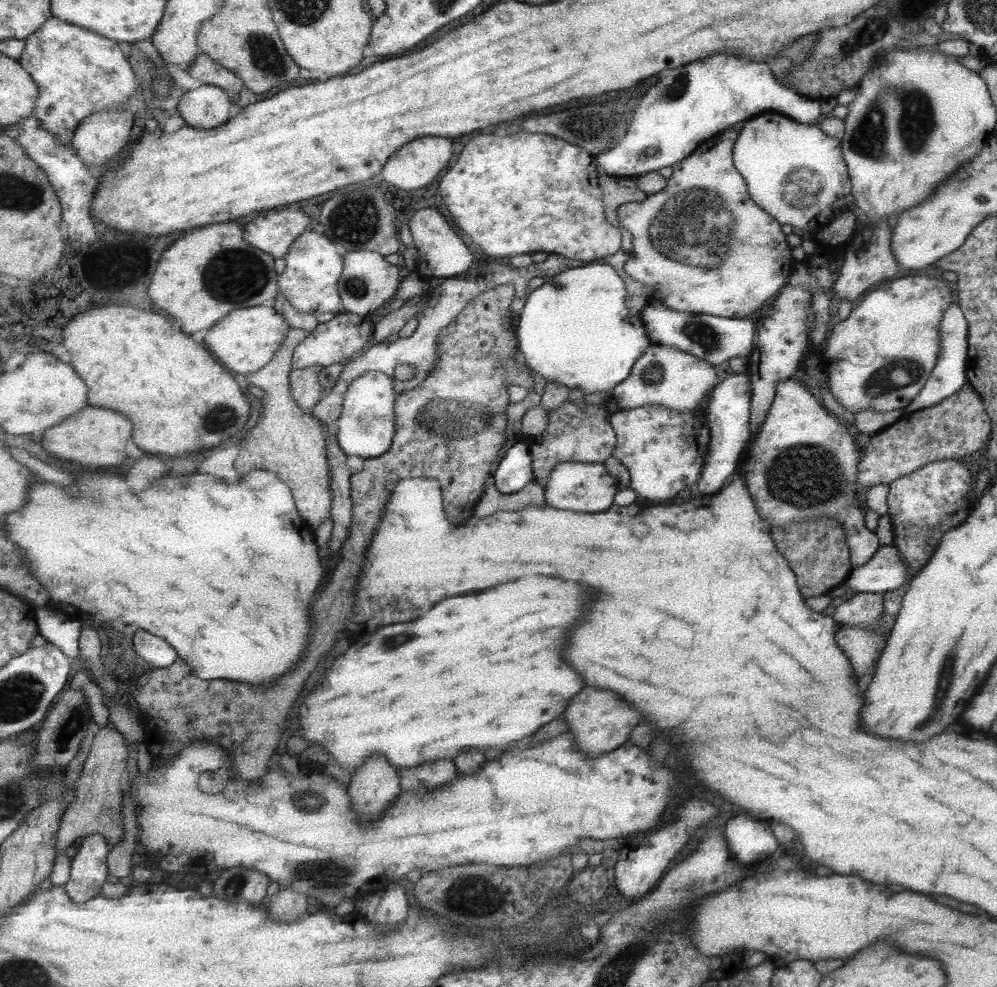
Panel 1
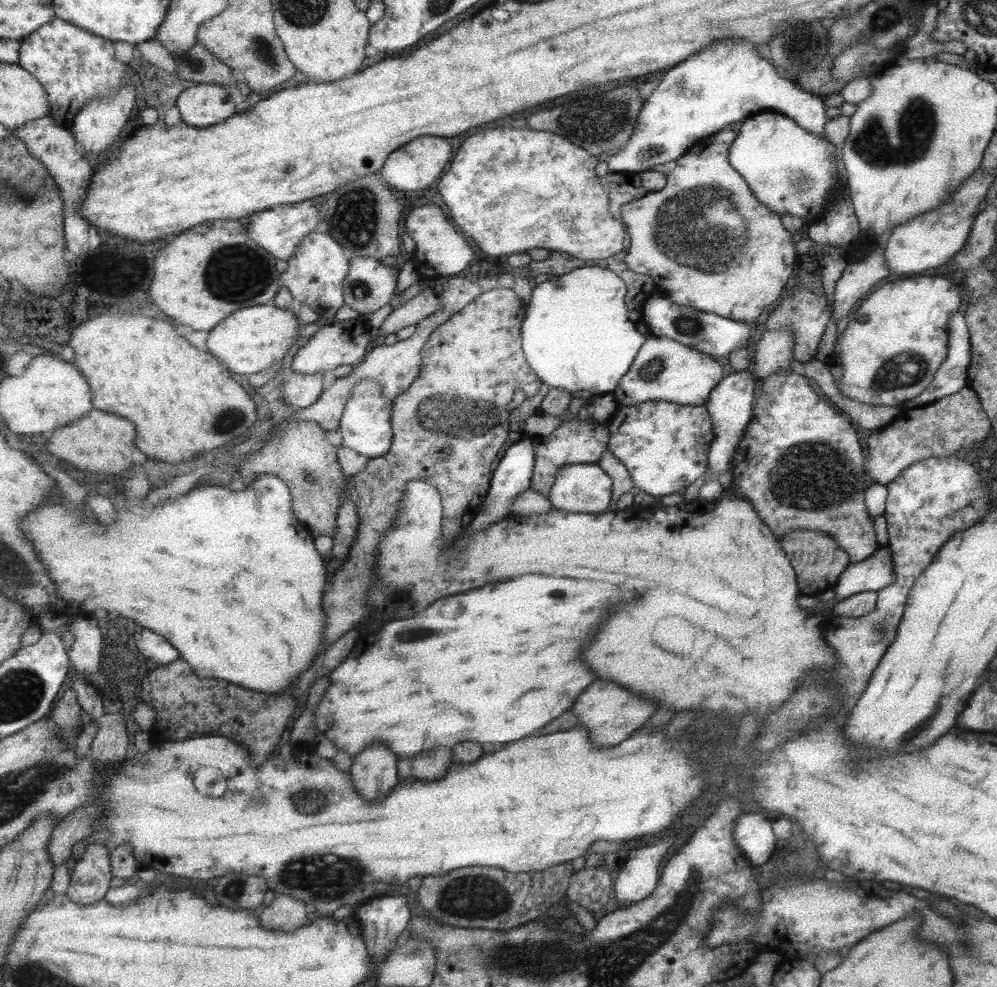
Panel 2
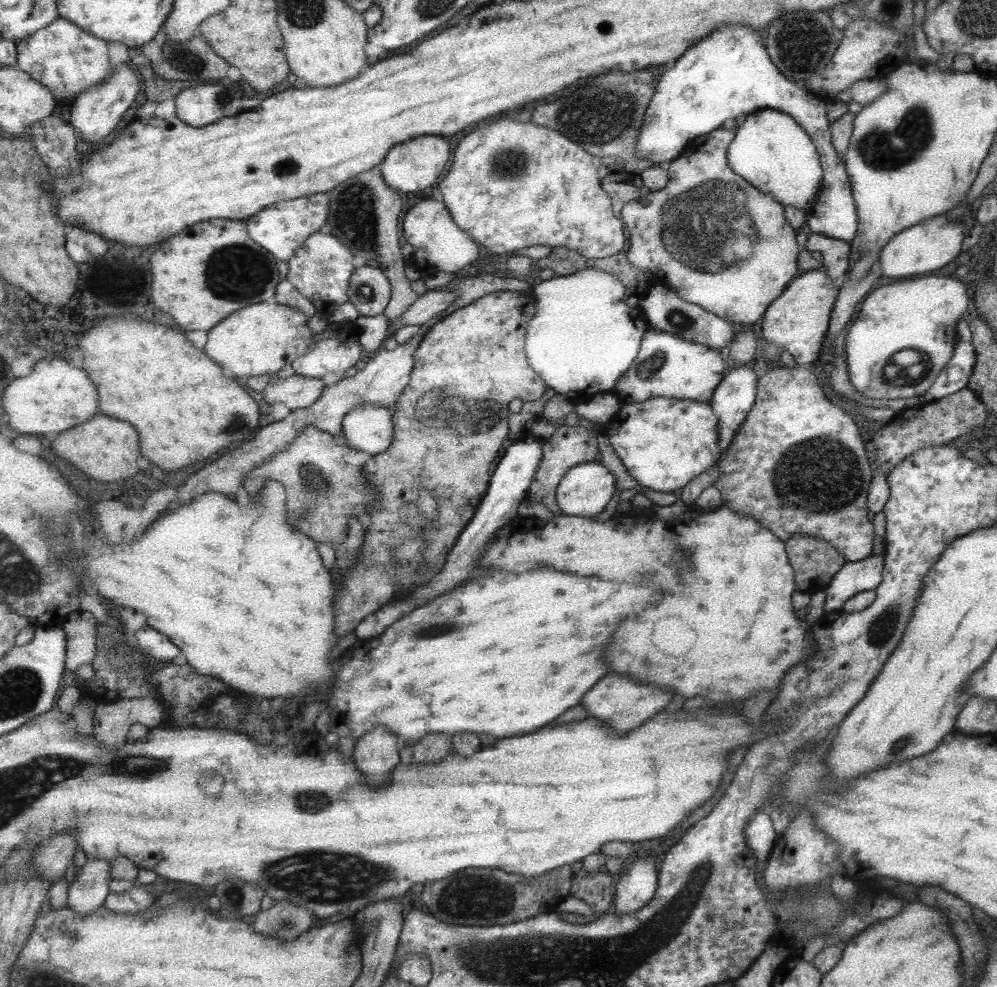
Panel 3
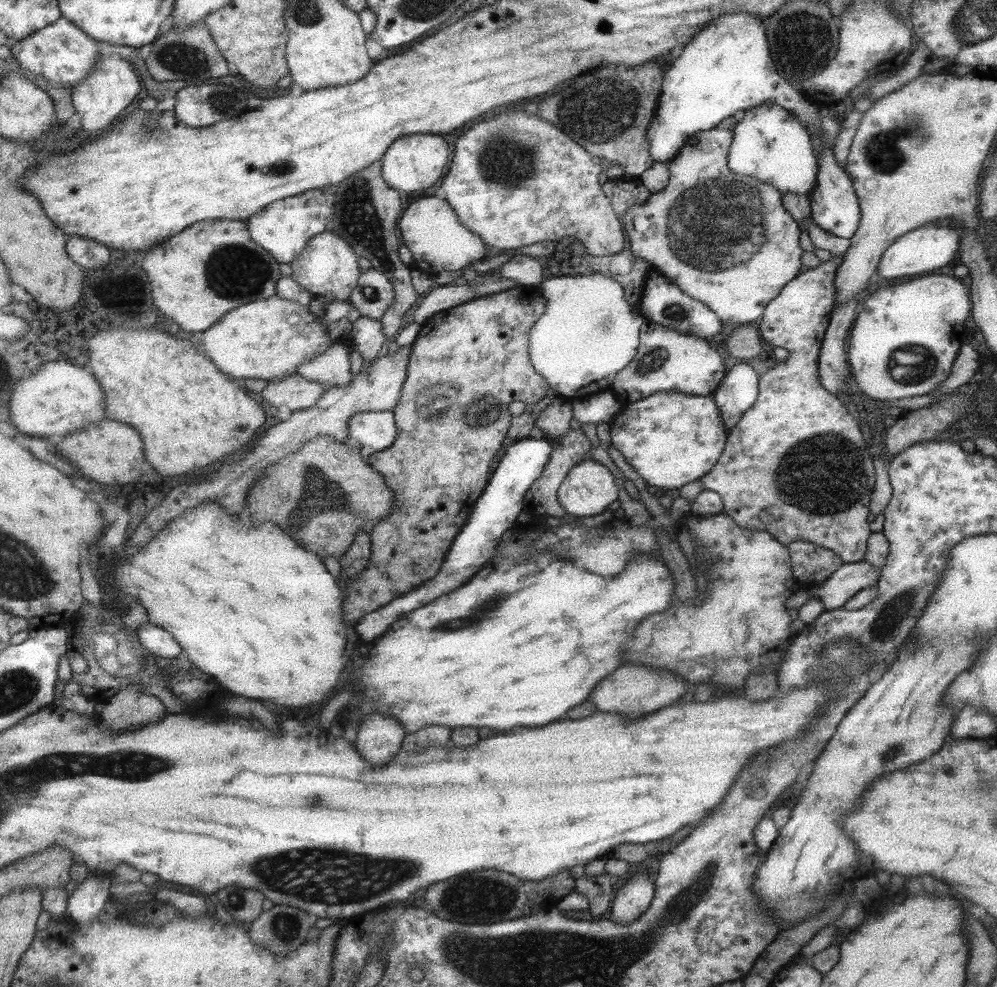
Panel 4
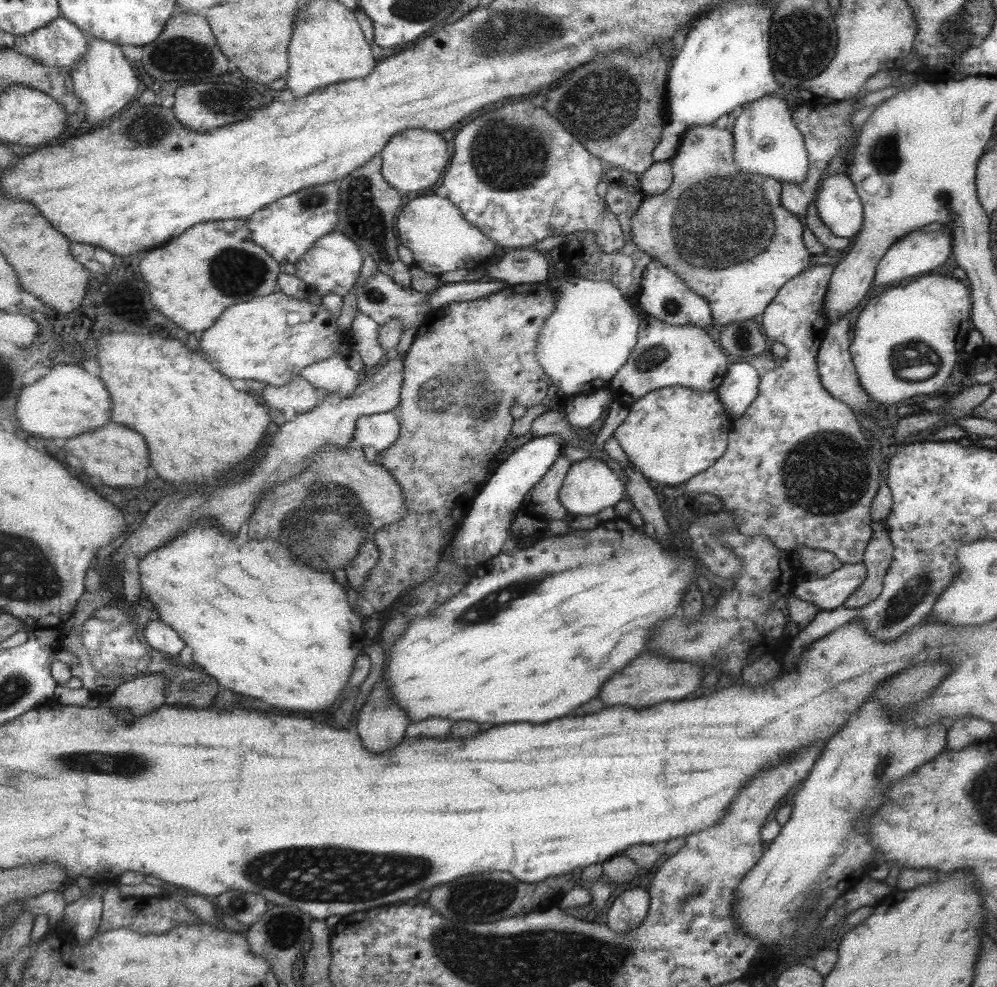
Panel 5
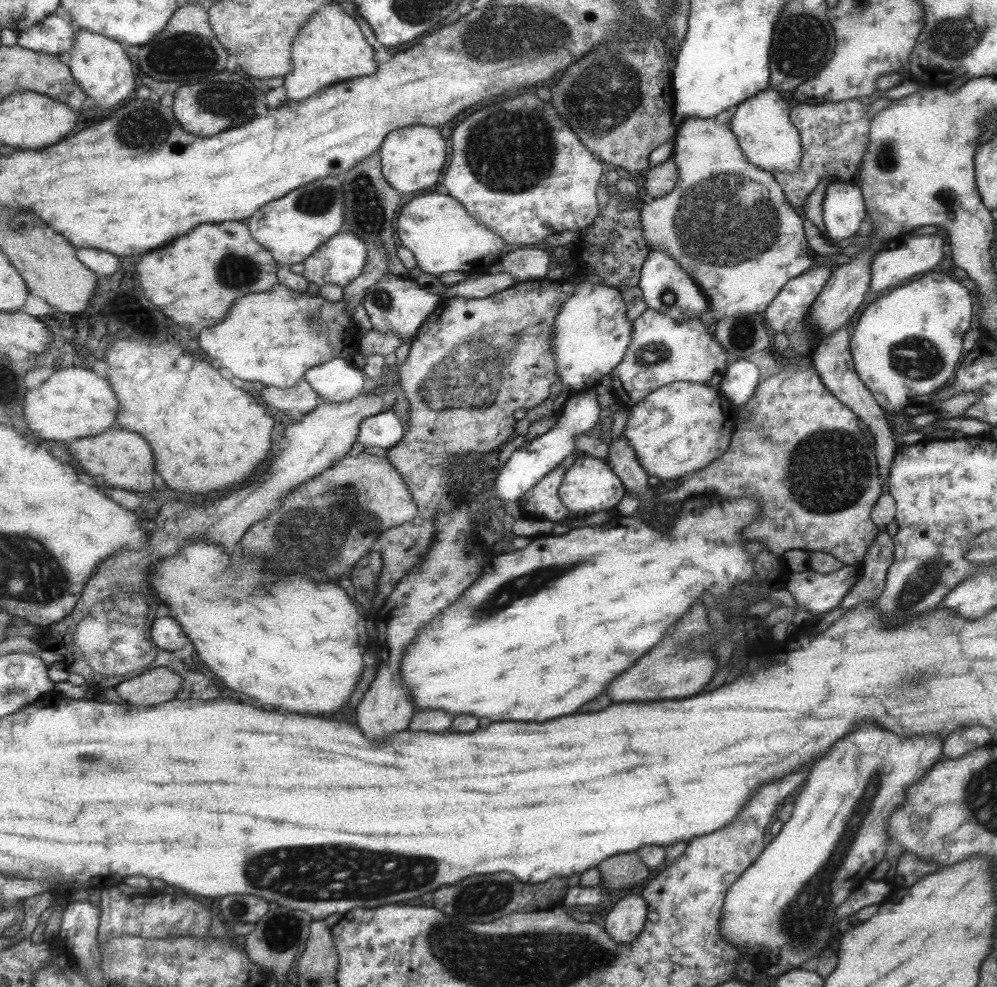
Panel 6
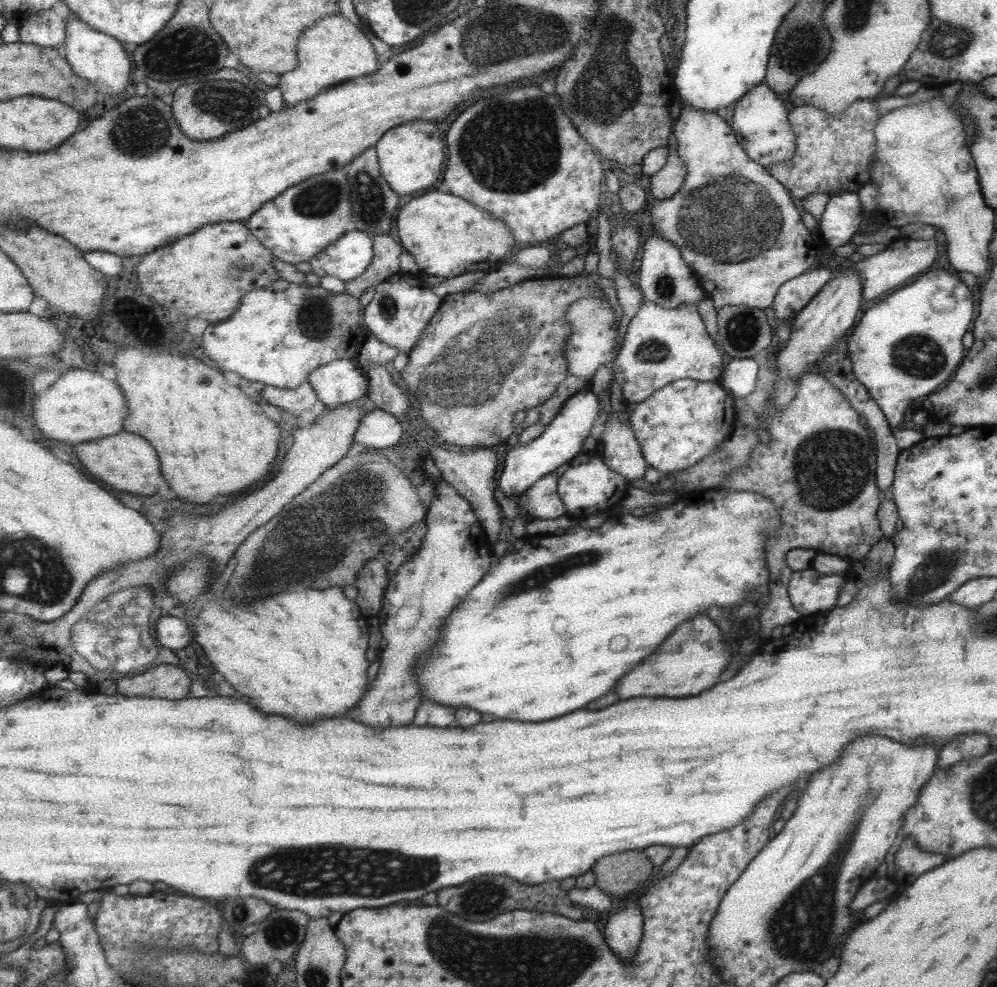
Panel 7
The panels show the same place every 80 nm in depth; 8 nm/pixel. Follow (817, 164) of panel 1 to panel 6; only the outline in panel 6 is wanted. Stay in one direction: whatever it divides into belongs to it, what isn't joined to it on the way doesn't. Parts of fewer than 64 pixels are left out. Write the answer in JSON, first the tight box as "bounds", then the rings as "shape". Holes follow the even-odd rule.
{"bounds":[730,88,801,174],"shape":[[[771,88],[740,102],[730,119],[730,128],[745,160],[771,174],[773,171],[792,173],[801,166],[800,134],[792,124],[787,102]]]}

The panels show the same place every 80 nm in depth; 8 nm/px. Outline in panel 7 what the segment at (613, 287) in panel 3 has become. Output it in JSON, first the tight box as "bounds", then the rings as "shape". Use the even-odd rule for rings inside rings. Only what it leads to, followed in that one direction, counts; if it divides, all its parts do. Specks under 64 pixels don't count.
{"bounds":[563,296,618,379],"shape":[[[598,296],[598,298],[582,298],[568,308],[566,321],[570,324],[570,335],[566,338],[563,350],[563,355],[568,363],[568,375],[576,376],[578,379],[591,378],[598,366],[601,366],[603,363],[609,366],[610,358],[615,356],[613,352],[615,350],[618,325],[614,324],[615,317],[609,307],[609,303],[605,300],[604,296]]]}

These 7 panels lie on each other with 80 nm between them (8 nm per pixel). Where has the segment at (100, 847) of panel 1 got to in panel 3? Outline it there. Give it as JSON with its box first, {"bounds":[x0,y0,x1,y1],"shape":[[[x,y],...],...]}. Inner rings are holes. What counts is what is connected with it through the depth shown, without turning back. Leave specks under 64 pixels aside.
{"bounds":[68,860,111,914],"shape":[[[90,860],[79,870],[70,885],[68,906],[77,914],[90,914],[101,908],[111,891],[111,862]]]}

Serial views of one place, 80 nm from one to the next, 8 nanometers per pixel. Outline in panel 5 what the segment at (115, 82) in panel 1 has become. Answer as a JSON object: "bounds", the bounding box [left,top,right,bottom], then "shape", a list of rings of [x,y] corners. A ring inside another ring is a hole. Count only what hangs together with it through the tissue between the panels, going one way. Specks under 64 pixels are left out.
{"bounds":[13,14,88,75],"shape":[[[62,14],[47,26],[16,37],[13,49],[45,66],[69,71],[71,75],[72,68],[80,64],[80,58],[87,52],[88,37]]]}

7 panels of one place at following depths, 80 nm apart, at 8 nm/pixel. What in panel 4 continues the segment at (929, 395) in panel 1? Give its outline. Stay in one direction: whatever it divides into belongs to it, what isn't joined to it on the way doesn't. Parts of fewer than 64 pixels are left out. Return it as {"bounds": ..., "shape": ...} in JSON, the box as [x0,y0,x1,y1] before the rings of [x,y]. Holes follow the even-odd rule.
{"bounds":[937,342,981,393],"shape":[[[966,342],[960,346],[960,352],[952,365],[952,373],[937,388],[941,393],[950,393],[961,384],[965,384],[981,368],[981,356]]]}

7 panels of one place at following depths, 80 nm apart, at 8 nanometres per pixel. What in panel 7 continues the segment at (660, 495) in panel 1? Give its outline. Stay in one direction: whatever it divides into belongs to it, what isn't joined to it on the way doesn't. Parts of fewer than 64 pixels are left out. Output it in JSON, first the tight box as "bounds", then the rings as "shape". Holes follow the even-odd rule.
{"bounds":[629,379,735,474],"shape":[[[679,379],[630,407],[629,420],[645,462],[659,473],[671,474],[715,453],[735,426],[733,396],[719,382]]]}

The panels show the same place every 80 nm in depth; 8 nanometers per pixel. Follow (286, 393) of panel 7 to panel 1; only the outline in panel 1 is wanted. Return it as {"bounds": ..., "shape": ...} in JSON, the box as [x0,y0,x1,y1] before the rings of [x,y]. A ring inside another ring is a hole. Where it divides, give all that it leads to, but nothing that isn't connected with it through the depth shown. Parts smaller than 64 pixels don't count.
{"bounds":[290,366,324,408],"shape":[[[322,366],[298,368],[290,374],[292,395],[297,404],[305,408],[313,408],[324,397],[324,386],[320,381]]]}

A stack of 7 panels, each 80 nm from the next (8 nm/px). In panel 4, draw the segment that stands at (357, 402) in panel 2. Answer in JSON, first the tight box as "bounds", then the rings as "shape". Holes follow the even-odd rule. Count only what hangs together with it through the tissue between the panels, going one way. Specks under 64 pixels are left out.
{"bounds":[350,411,399,451],"shape":[[[394,411],[362,412],[350,420],[350,436],[375,451],[393,446],[399,433]]]}

